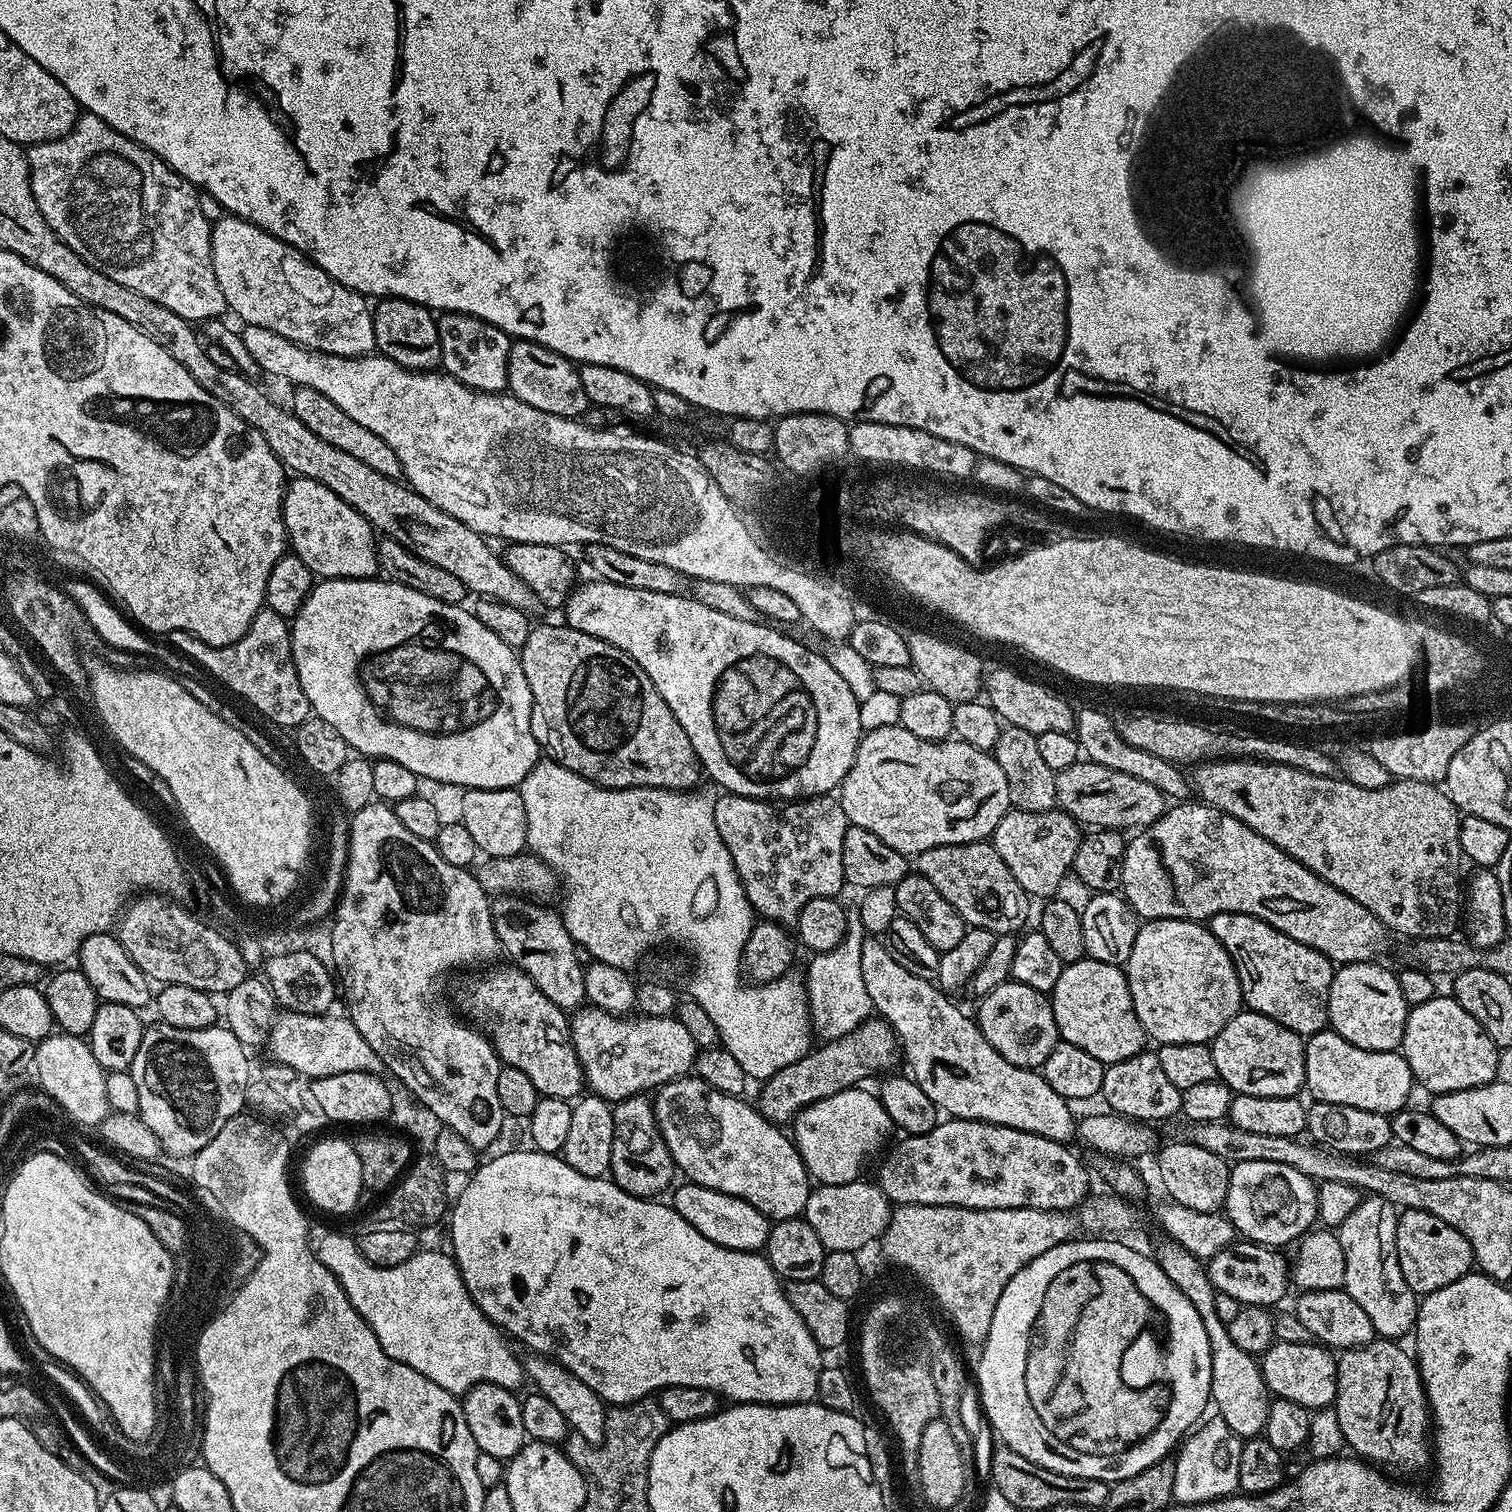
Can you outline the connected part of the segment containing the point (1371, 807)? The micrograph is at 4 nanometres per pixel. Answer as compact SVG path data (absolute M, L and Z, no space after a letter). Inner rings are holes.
M1216 758L1211 762L1204 762L1195 769L1196 773L1191 773L1190 780L1194 785L1194 792L1203 803L1211 804L1212 807L1238 818L1250 830L1262 834L1278 850L1290 854L1302 866L1306 866L1314 874L1318 874L1330 886L1342 890L1354 902L1366 906L1374 918L1378 918L1384 923L1384 927L1389 933L1400 936L1412 936L1411 938L1423 938L1425 936L1446 936L1451 937L1452 932L1462 920L1462 884L1460 888L1460 864L1462 865L1462 853L1460 850L1460 822L1462 813L1453 802L1451 796L1443 787L1426 780L1397 780L1393 779L1391 784L1378 790L1366 790L1362 786L1354 786L1346 778L1336 776L1315 776L1309 772L1303 772L1297 768L1291 768L1285 764L1267 764L1265 760L1254 760L1251 758Z

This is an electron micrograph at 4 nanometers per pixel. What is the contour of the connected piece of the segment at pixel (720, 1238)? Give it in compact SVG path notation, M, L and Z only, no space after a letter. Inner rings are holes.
M684 1182L678 1188L671 1193L670 1207L682 1214L682 1218L702 1234L702 1238L710 1238L710 1242L718 1242L718 1246L726 1246L730 1250L760 1252L763 1249L768 1240L770 1221L757 1208L750 1206L750 1202L691 1182Z

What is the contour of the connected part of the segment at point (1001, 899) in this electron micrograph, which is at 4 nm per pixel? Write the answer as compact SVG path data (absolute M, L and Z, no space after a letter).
M975 840L969 844L934 846L915 857L914 868L934 885L934 890L938 890L950 906L954 906L954 910L958 910L968 928L1016 934L1025 927L1030 897L1018 886L1018 878L1010 874L1010 866L998 858L998 850L994 850L992 843Z

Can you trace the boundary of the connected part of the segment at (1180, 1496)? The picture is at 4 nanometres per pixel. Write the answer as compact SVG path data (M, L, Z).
M1219 1418L1207 1420L1205 1419L1179 1445L1175 1453L1176 1469L1172 1495L1175 1503L1201 1504L1220 1500L1224 1496L1233 1495L1239 1489L1239 1454L1242 1440L1230 1430L1230 1426L1224 1420Z

